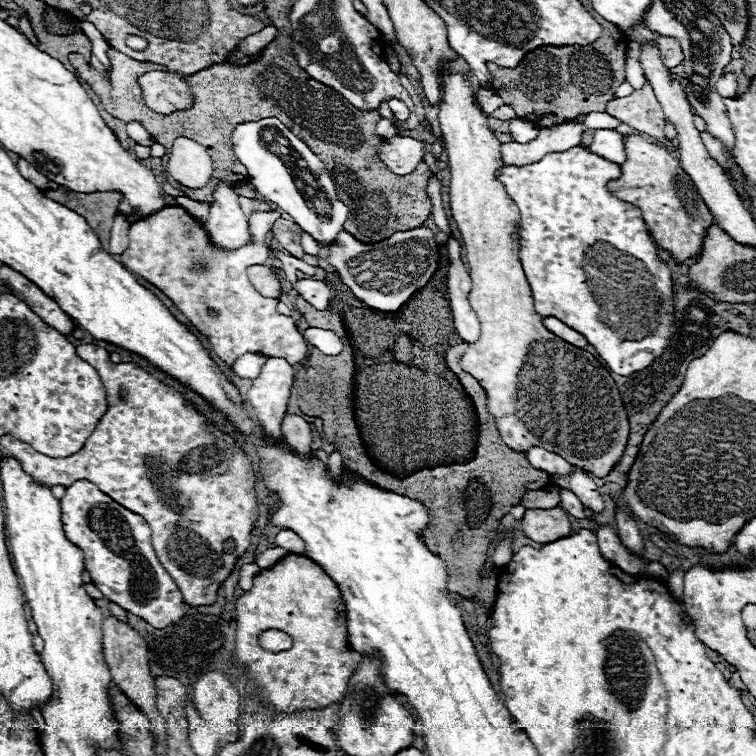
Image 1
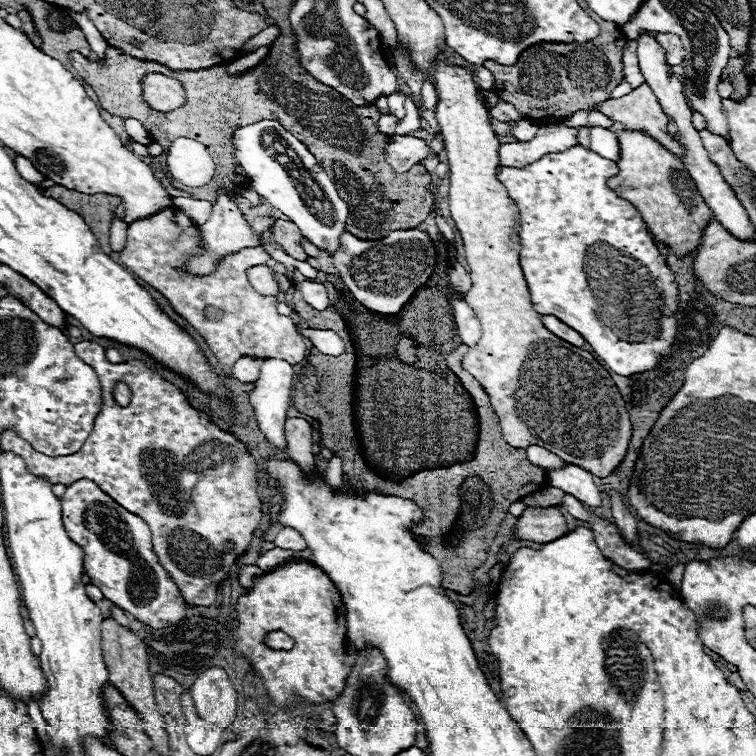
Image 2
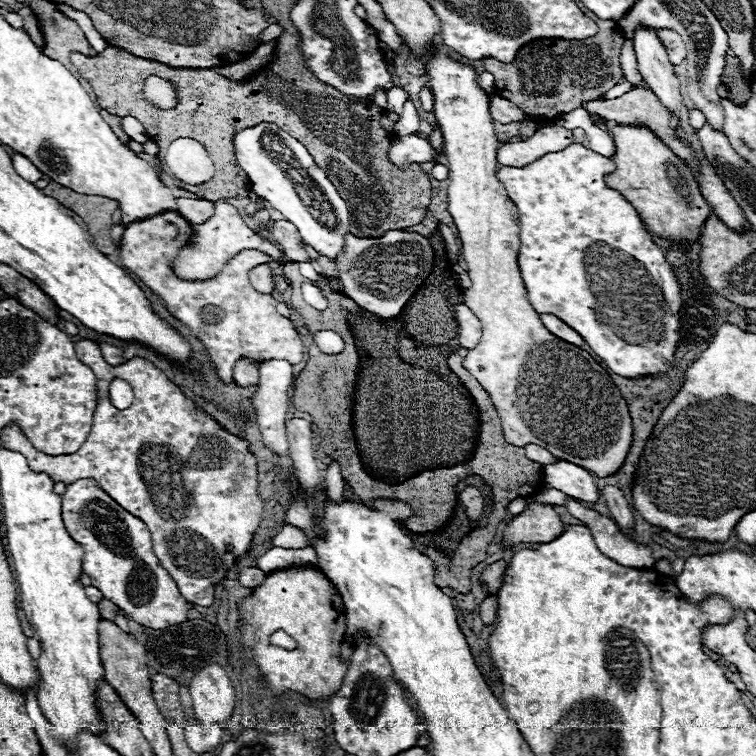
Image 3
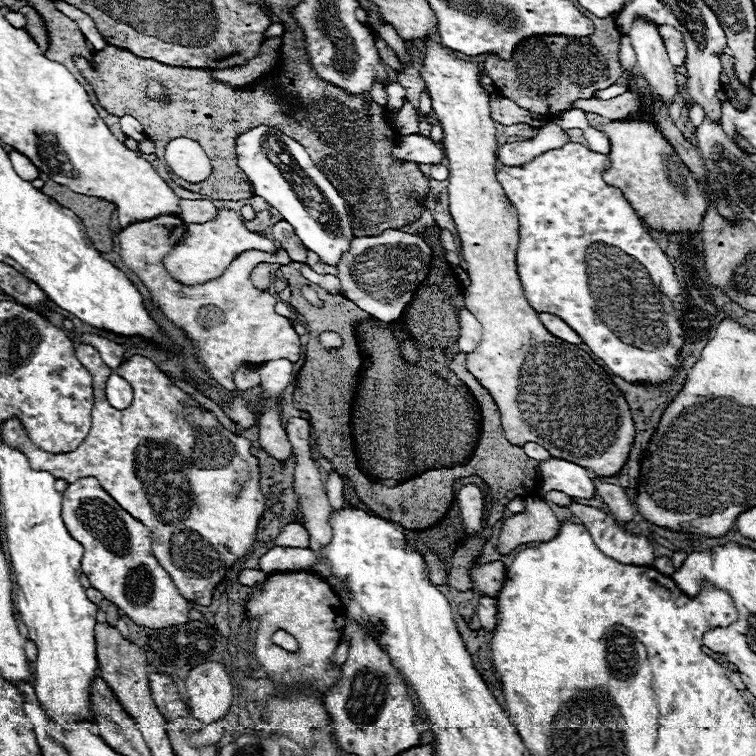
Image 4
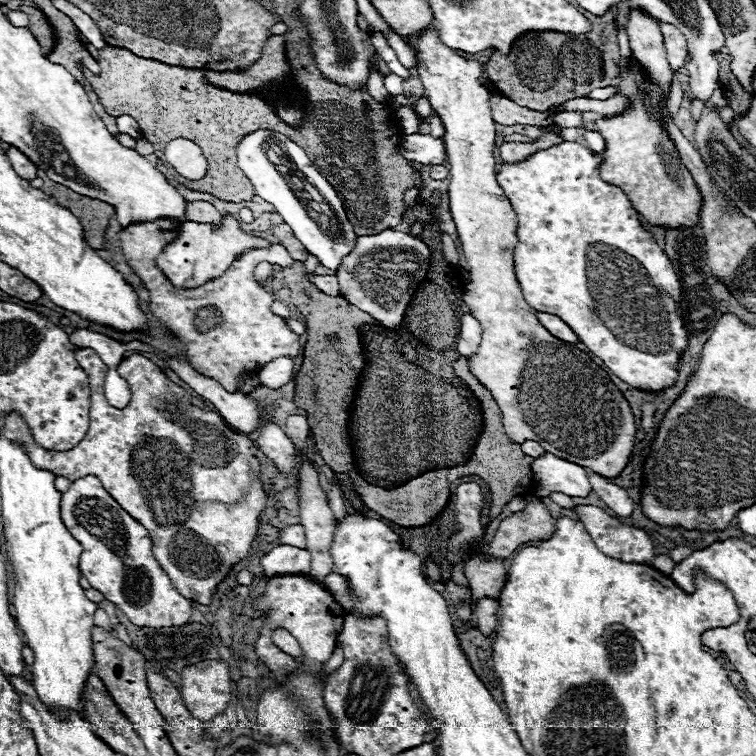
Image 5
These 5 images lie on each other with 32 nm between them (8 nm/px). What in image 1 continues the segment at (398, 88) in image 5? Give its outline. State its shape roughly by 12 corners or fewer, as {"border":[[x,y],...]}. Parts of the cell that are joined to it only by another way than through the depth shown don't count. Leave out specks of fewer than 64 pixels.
{"border":[[390,100],[388,106],[398,120],[408,120],[410,110],[400,100]]}

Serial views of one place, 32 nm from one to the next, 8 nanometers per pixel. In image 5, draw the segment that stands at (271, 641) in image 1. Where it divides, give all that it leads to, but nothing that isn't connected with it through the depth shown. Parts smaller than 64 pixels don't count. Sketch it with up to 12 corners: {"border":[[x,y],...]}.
{"border":[[284,628],[272,633],[273,643],[286,654],[300,658],[298,642]]}

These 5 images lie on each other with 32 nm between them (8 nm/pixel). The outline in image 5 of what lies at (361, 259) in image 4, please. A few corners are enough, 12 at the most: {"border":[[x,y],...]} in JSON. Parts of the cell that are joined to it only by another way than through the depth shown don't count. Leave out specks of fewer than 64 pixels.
{"border":[[398,230],[358,236],[340,294],[398,330],[430,248]]}

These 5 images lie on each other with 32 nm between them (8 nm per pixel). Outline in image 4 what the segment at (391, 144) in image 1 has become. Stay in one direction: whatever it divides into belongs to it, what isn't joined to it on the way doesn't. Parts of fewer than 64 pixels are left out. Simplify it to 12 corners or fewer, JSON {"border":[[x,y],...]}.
{"border":[[428,136],[398,138],[392,158],[416,164],[440,164],[442,144]]}

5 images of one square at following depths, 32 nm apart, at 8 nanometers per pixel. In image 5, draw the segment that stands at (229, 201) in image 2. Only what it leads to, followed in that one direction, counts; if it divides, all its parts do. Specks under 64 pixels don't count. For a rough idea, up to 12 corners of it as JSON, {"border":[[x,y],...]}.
{"border":[[226,214],[222,226],[184,222],[156,260],[182,288],[226,272],[238,254],[268,248]]}

